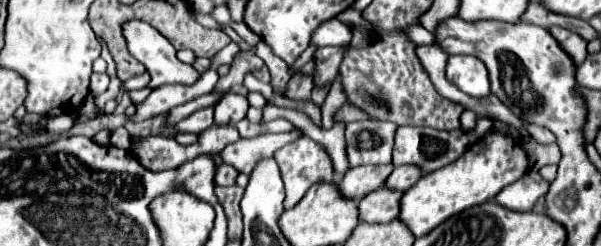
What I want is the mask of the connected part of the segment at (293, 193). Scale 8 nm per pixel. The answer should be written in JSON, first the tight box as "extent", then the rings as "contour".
{"extent":[273,137,333,209],"contour":[[[301,137],[295,143],[285,145],[273,159],[279,165],[287,193],[285,209],[295,207],[313,183],[321,179],[333,181],[333,165],[329,155],[309,137]]]}

